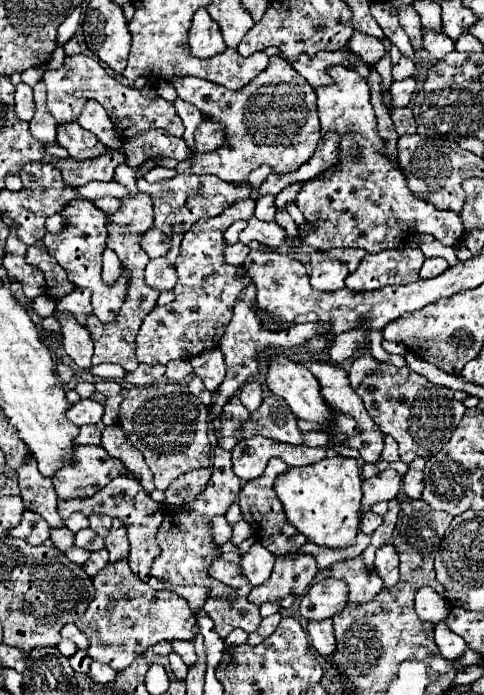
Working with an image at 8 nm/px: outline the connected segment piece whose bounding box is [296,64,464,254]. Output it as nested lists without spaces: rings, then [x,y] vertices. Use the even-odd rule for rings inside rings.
[[[340,64],[330,66],[328,74],[334,84],[316,90],[318,116],[322,134],[340,134],[342,158],[332,170],[316,176],[316,180],[304,182],[296,196],[296,204],[304,212],[304,218],[308,222],[320,222],[304,242],[316,250],[364,248],[376,254],[404,244],[412,234],[432,234],[436,240],[444,240],[444,246],[456,246],[464,238],[460,216],[456,212],[436,210],[428,202],[412,196],[402,170],[382,154],[384,142],[376,130],[366,78]]]

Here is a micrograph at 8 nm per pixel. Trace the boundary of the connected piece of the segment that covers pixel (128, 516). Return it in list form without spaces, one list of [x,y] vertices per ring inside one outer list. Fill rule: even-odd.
[[[120,476],[116,480],[112,480],[104,490],[96,492],[92,498],[72,498],[72,500],[58,500],[58,514],[60,518],[68,518],[72,512],[82,512],[86,516],[90,514],[106,514],[110,518],[118,518],[124,522],[126,530],[128,530],[128,540],[130,540],[130,568],[132,572],[148,582],[150,580],[150,568],[152,568],[152,562],[158,558],[160,554],[160,546],[156,542],[156,532],[164,520],[164,512],[166,512],[166,506],[164,504],[158,504],[154,502],[146,492],[144,488],[134,480],[134,478],[126,478],[126,476]]]

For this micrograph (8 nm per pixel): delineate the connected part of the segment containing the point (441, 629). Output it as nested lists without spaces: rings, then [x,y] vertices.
[[[444,622],[436,624],[436,644],[438,644],[442,656],[448,660],[456,660],[458,654],[466,650],[463,638],[450,631]]]

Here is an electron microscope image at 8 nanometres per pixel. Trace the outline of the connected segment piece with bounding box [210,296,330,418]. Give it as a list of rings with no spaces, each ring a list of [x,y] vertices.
[[[242,296],[242,298],[236,302],[236,306],[232,308],[232,310],[234,310],[232,320],[230,320],[230,324],[228,324],[228,328],[226,328],[222,340],[220,340],[220,350],[222,350],[222,354],[224,354],[228,372],[226,372],[226,378],[224,378],[224,382],[220,384],[218,392],[216,392],[216,402],[214,402],[212,408],[210,408],[212,418],[220,416],[224,404],[226,404],[232,396],[236,396],[238,388],[240,388],[248,378],[252,378],[252,376],[258,374],[260,364],[258,364],[258,358],[256,358],[256,356],[258,356],[260,350],[264,350],[264,348],[268,348],[268,346],[274,346],[274,348],[294,348],[294,346],[300,346],[300,344],[304,344],[306,340],[314,338],[316,334],[328,334],[328,330],[330,330],[330,322],[312,322],[312,324],[296,324],[296,326],[290,326],[288,330],[282,330],[282,332],[268,332],[268,330],[262,328],[260,320],[256,318],[256,314],[254,314],[254,310],[252,310],[252,304],[254,304],[254,300],[252,300],[250,296]]]

